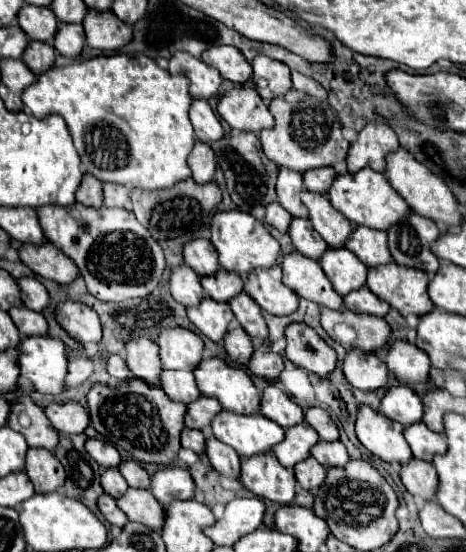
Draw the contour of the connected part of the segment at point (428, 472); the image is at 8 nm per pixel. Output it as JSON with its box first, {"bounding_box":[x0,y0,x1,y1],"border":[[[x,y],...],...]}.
{"bounding_box":[400,458,438,500],"border":[[[412,458],[410,462],[402,464],[400,480],[406,486],[406,490],[412,496],[416,496],[418,500],[432,500],[434,498],[438,476],[436,476],[432,462]]]}

